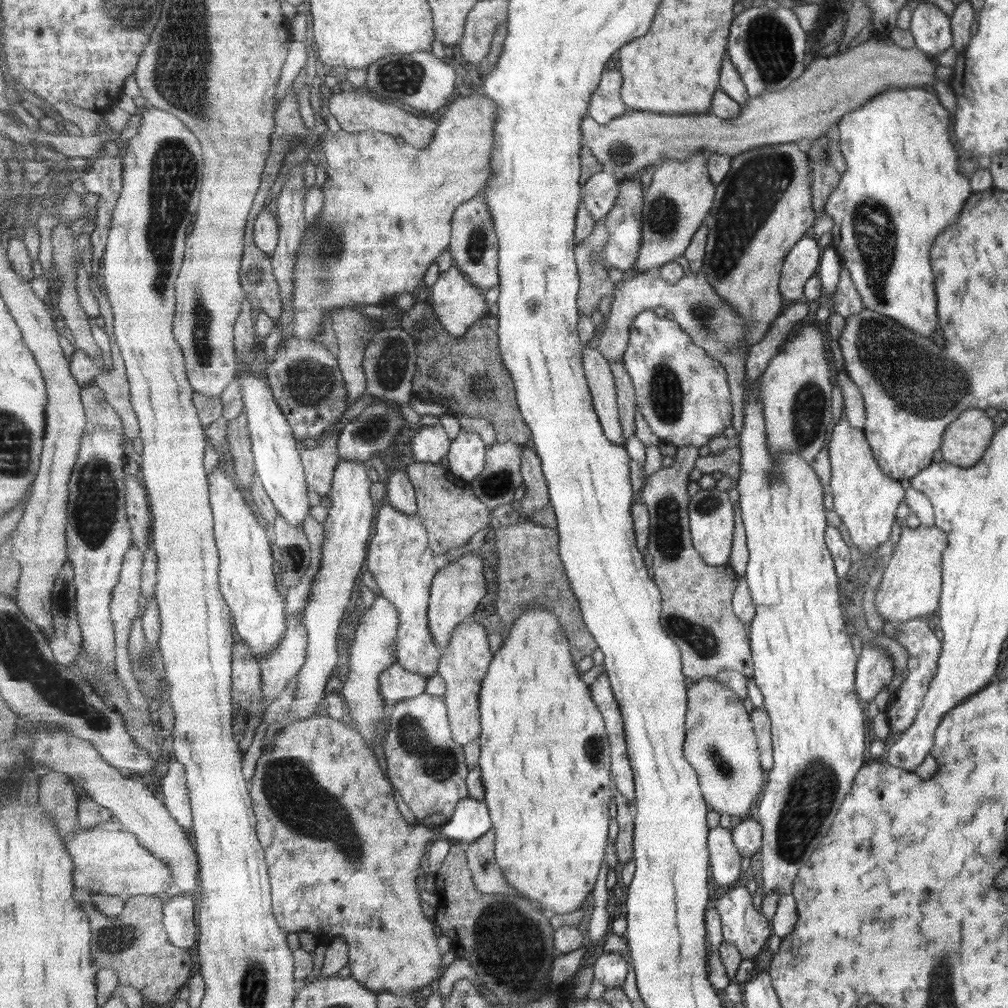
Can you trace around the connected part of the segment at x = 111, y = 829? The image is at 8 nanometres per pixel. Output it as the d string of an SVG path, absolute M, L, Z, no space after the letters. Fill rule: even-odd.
M102 825L85 829L75 833L75 838L69 843L65 842L75 864L74 881L76 888L84 888L90 895L128 895L130 898L139 895L164 896L165 890L173 881L173 874L165 860L157 858L149 852L135 834L131 834L122 827Z

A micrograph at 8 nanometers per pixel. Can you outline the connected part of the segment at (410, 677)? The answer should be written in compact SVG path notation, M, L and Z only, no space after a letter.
M398 662L385 669L380 676L380 691L386 704L386 715L391 716L397 702L427 693L429 677L407 670Z

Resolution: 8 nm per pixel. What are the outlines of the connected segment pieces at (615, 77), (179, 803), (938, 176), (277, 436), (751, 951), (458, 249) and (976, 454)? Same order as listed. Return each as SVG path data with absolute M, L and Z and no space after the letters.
M608 67L596 92L593 93L588 114L604 125L627 113L629 107L622 97L623 85L624 76L621 70Z
M171 759L167 774L161 778L163 801L169 812L187 831L194 825L192 800L188 787L187 769L182 762Z
M912 87L897 90L890 88L881 91L878 95L873 95L866 103L863 103L857 110L843 114L836 122L839 130L839 150L845 160L845 171L840 175L837 186L831 190L822 206L822 212L832 220L832 229L830 230L831 242L830 246L842 260L842 266L847 270L857 294L859 295L862 308L889 316L901 324L905 328L909 328L911 332L923 336L923 338L931 338L931 332L937 324L935 314L936 296L933 286L933 275L929 262L929 246L931 240L937 236L937 232L941 232L941 228L952 225L957 222L959 210L967 197L972 193L969 186L968 178L957 171L957 156L955 150L949 142L949 114L947 110L939 103L936 95L927 93L923 88Z
M246 366L237 371L235 378L241 382L243 388L243 402L245 414L249 422L249 432L253 441L252 449L256 460L256 471L262 480L263 488L273 500L273 505L282 514L289 524L305 524L309 514L311 502L307 498L308 476L302 461L302 450L297 448L297 438L283 414L279 403L276 402L272 388L259 380Z
M743 884L731 886L730 889L715 901L715 910L717 910L721 923L722 940L735 946L741 959L754 960L771 935L770 923L761 911L753 908L752 896Z
M485 193L477 194L456 208L453 217L453 242L449 249L454 256L455 265L477 288L489 290L500 284L500 238Z
M962 411L941 435L938 449L942 460L959 467L971 466L981 458L994 432L993 422L984 411Z

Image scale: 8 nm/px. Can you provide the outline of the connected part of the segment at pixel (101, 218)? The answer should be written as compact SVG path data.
M103 156L95 160L91 167L83 170L81 180L88 192L100 196L96 208L96 227L90 235L95 259L95 272L101 268L108 243L112 218L119 197L122 193L122 174L124 165L121 157Z

